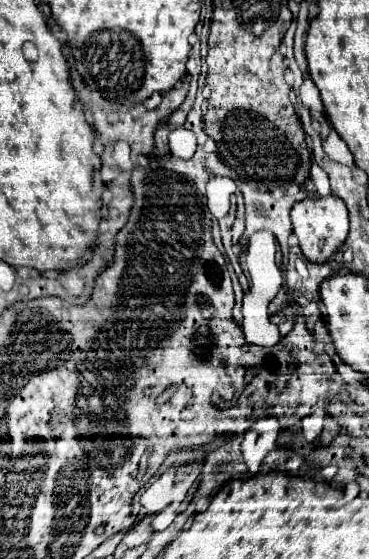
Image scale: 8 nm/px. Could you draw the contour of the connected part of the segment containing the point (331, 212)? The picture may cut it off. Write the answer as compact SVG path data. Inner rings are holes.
M311 195L299 203L293 205L291 209L291 221L293 221L293 231L299 237L299 247L303 255L309 261L323 263L325 259L331 259L331 255L341 247L341 243L347 239L349 233L349 217L347 217L347 207L337 195Z

